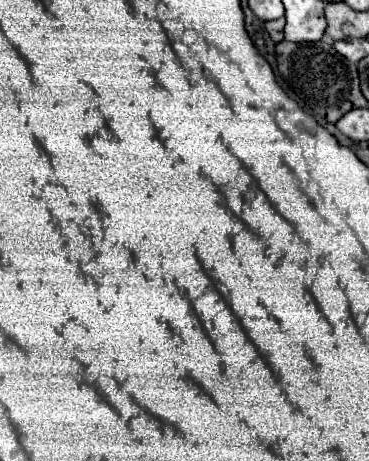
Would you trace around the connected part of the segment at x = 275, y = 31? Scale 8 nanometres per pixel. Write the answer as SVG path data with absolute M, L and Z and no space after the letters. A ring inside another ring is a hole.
M284 18L266 22L266 30L268 30L268 34L270 34L270 38L272 38L274 42L282 42L282 40L284 40L284 24L286 24Z

